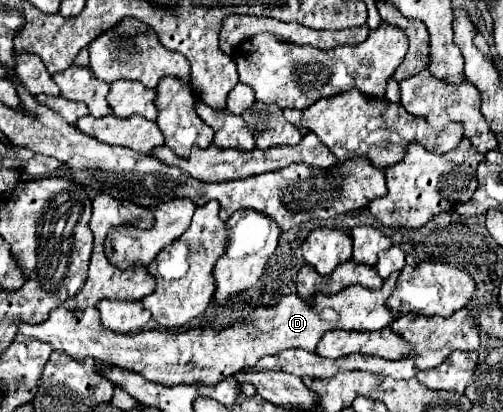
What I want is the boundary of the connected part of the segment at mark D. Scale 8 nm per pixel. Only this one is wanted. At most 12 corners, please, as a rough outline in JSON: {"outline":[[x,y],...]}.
{"outline":[[379,290],[283,296],[229,328],[115,334],[54,308],[21,334],[149,382],[215,384],[327,330],[376,331]]}

